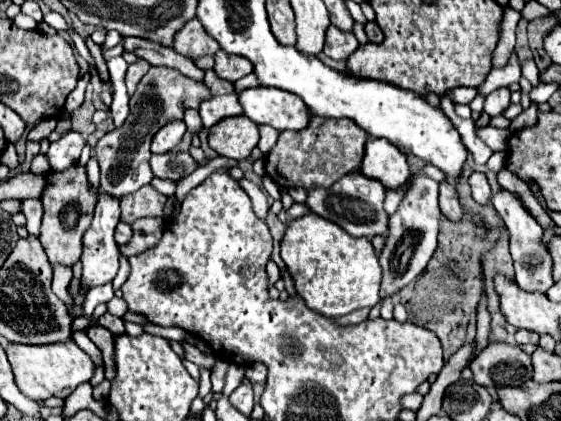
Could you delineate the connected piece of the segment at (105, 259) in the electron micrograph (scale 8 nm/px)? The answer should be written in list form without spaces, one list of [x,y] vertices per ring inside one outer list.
[[[97,193],[97,205],[95,205],[95,213],[93,213],[93,223],[87,229],[87,233],[83,235],[83,255],[81,255],[81,263],[83,263],[83,275],[81,275],[81,285],[91,289],[97,285],[105,285],[111,283],[113,277],[117,275],[119,269],[119,247],[113,239],[113,231],[119,223],[119,201],[113,201],[113,197],[105,197],[103,193]]]

